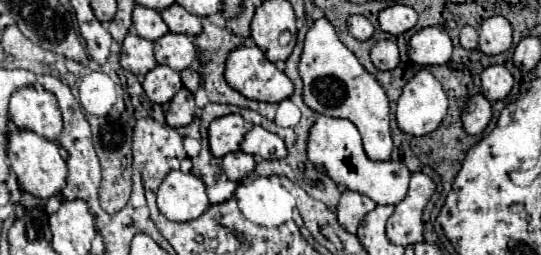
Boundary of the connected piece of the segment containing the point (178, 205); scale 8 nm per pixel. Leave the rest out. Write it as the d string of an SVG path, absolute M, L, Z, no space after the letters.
M170 171L158 189L158 209L170 221L198 219L210 207L204 181L192 173Z

